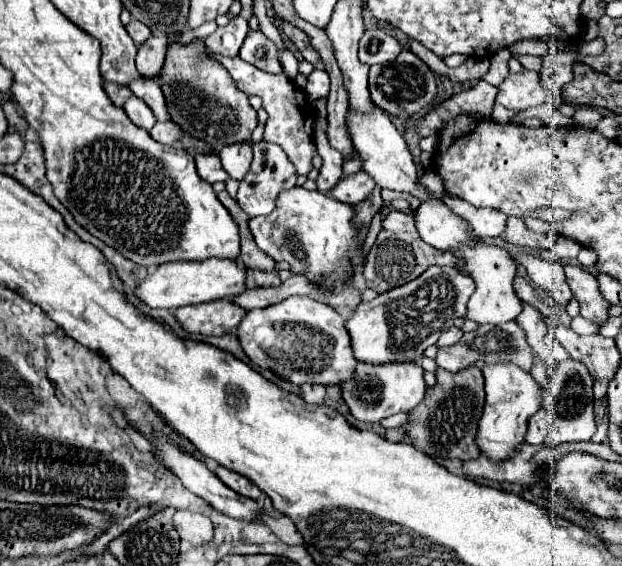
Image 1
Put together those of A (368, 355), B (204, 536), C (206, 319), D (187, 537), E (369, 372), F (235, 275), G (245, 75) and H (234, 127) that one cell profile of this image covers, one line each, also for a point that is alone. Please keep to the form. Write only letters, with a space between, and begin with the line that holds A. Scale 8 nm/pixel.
A
B D
C
E
F
G
H

